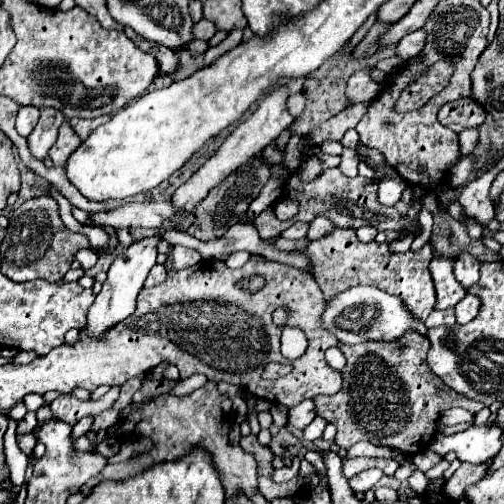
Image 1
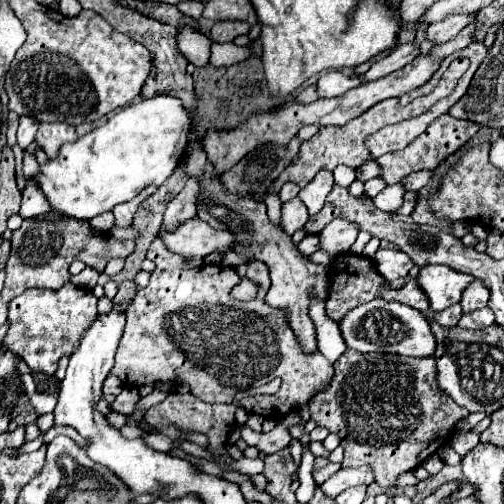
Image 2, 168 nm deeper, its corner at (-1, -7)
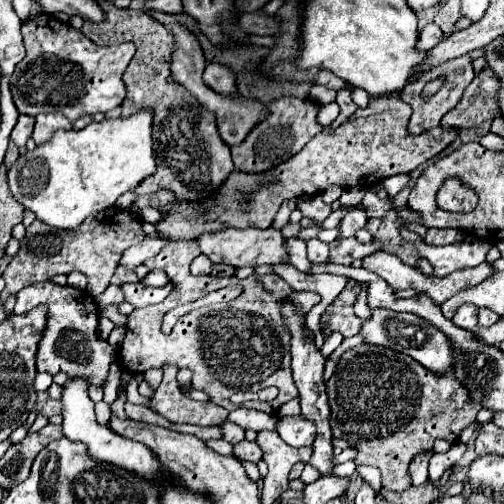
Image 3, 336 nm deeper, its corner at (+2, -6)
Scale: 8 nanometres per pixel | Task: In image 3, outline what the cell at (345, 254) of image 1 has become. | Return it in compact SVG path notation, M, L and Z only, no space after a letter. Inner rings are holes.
M343 289L343 293L337 295L337 299L325 309L321 315L321 327L329 327L333 331L343 333L343 337L353 337L359 333L359 317L353 313L357 291Z

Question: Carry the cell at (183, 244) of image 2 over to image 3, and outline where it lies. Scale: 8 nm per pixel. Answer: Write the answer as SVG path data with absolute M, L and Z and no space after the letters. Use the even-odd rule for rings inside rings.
M269 227L269 229L223 229L217 233L203 233L197 239L193 239L201 253L209 257L211 263L229 263L233 267L245 267L245 265L261 265L261 263L287 263L287 251L283 247L283 235L281 231Z

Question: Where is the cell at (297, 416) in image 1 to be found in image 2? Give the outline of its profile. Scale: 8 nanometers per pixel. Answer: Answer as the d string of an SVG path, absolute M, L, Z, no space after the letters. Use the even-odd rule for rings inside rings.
M296 412L288 414L282 424L278 424L276 428L272 428L268 434L256 434L252 432L250 428L242 426L242 440L248 444L248 446L256 446L262 454L276 454L284 448L290 446L290 432L288 432L288 426L290 424L296 424L300 420L300 416Z

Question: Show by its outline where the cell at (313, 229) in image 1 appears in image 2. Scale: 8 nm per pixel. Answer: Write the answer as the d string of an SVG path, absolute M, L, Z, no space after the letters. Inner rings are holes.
M332 220L322 232L320 232L320 250L340 256L350 250L350 246L356 242L358 228L356 224L350 224L350 220Z

